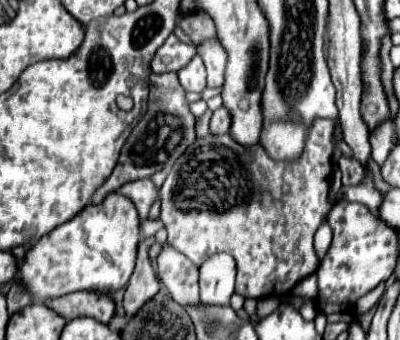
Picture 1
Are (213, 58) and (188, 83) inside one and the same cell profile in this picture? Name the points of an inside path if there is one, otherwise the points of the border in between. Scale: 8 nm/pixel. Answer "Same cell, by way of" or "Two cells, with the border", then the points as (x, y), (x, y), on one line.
Two cells, with the border (197, 54), (200, 55), (200, 57), (202, 58), (202, 61), (204, 62), (207, 71), (207, 88)

